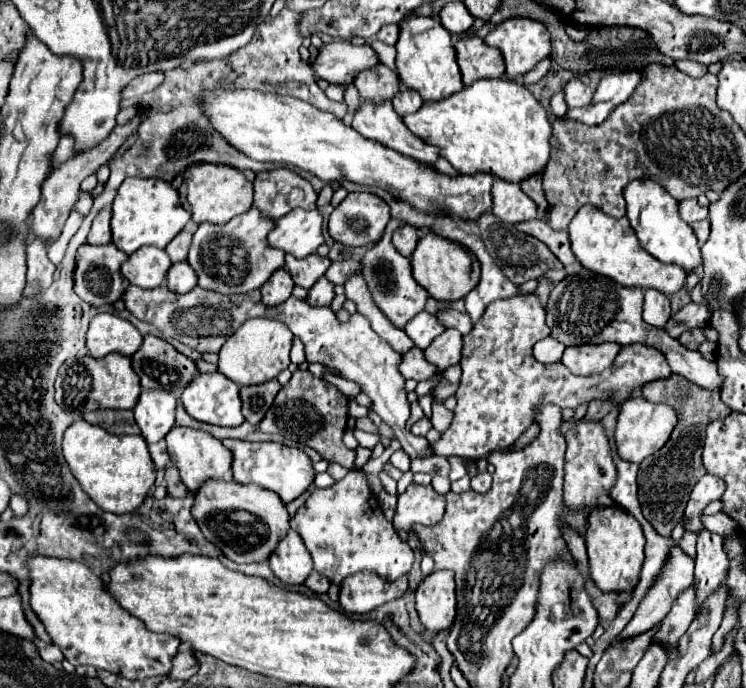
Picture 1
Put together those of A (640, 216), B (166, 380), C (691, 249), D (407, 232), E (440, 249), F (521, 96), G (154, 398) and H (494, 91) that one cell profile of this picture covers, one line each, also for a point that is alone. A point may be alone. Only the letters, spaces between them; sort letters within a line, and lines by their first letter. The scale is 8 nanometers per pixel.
A C
B
D
E
F H
G

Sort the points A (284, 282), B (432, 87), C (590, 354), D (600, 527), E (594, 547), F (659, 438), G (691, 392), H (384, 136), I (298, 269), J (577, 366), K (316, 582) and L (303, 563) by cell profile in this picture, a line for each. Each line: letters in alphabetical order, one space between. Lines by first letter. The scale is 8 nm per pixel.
A
B
C J
D E
F
G
H
I
K
L

